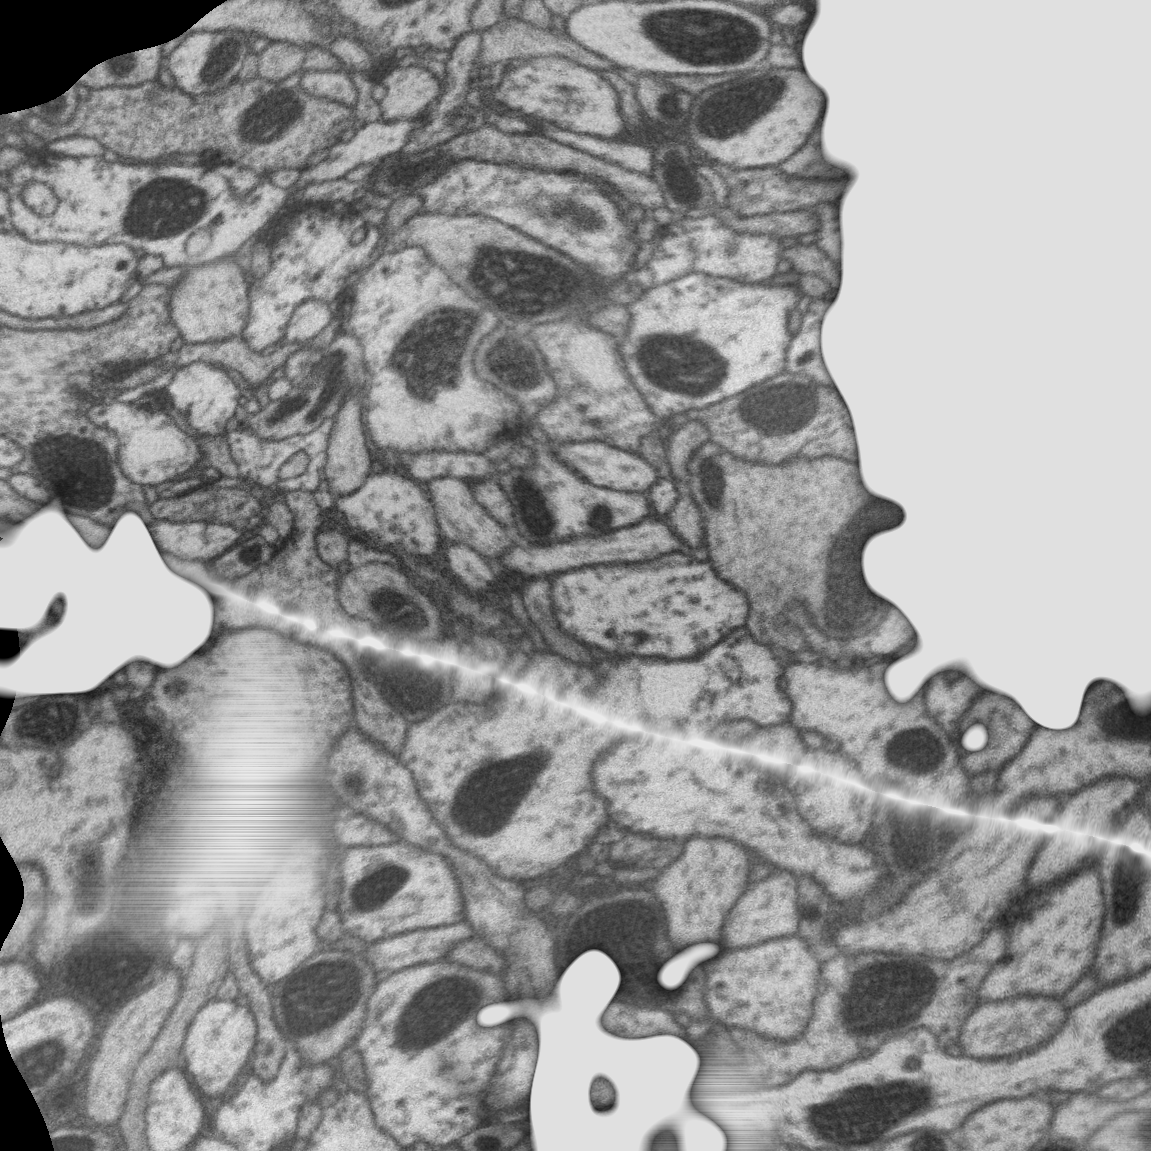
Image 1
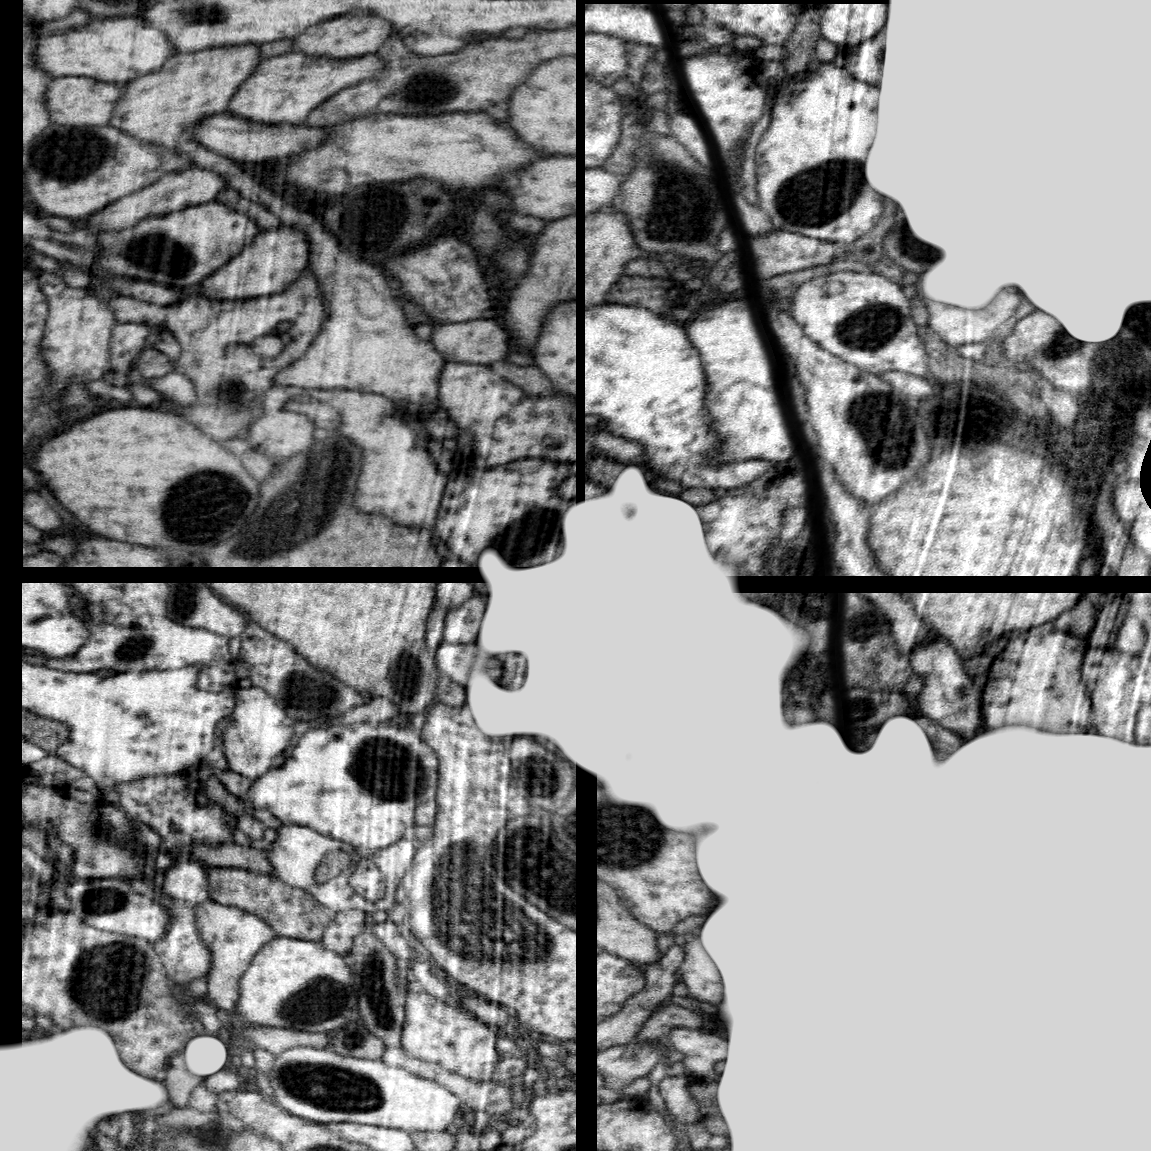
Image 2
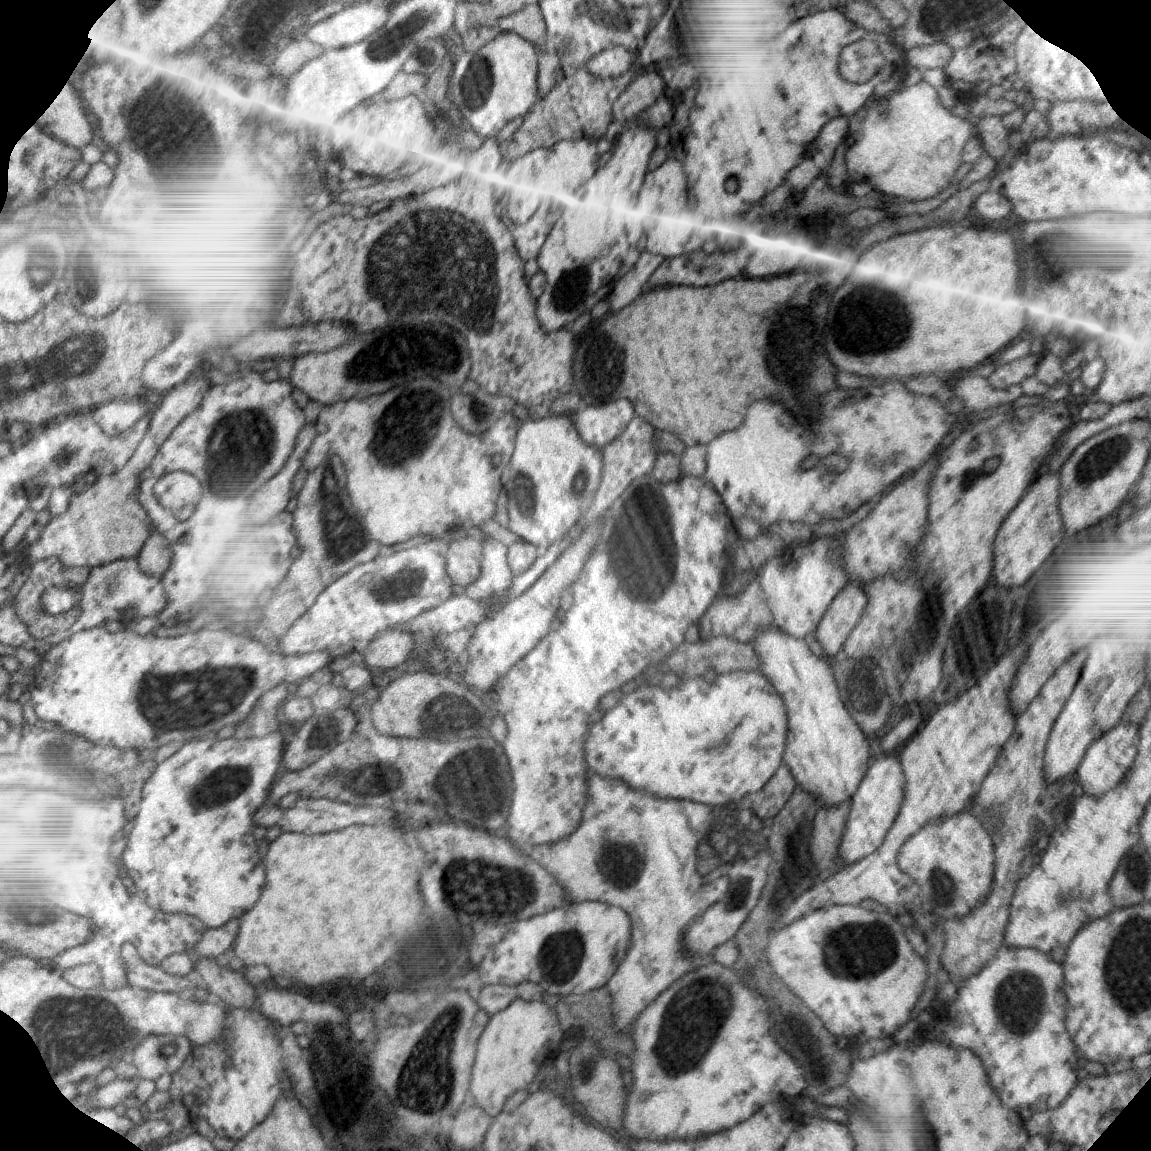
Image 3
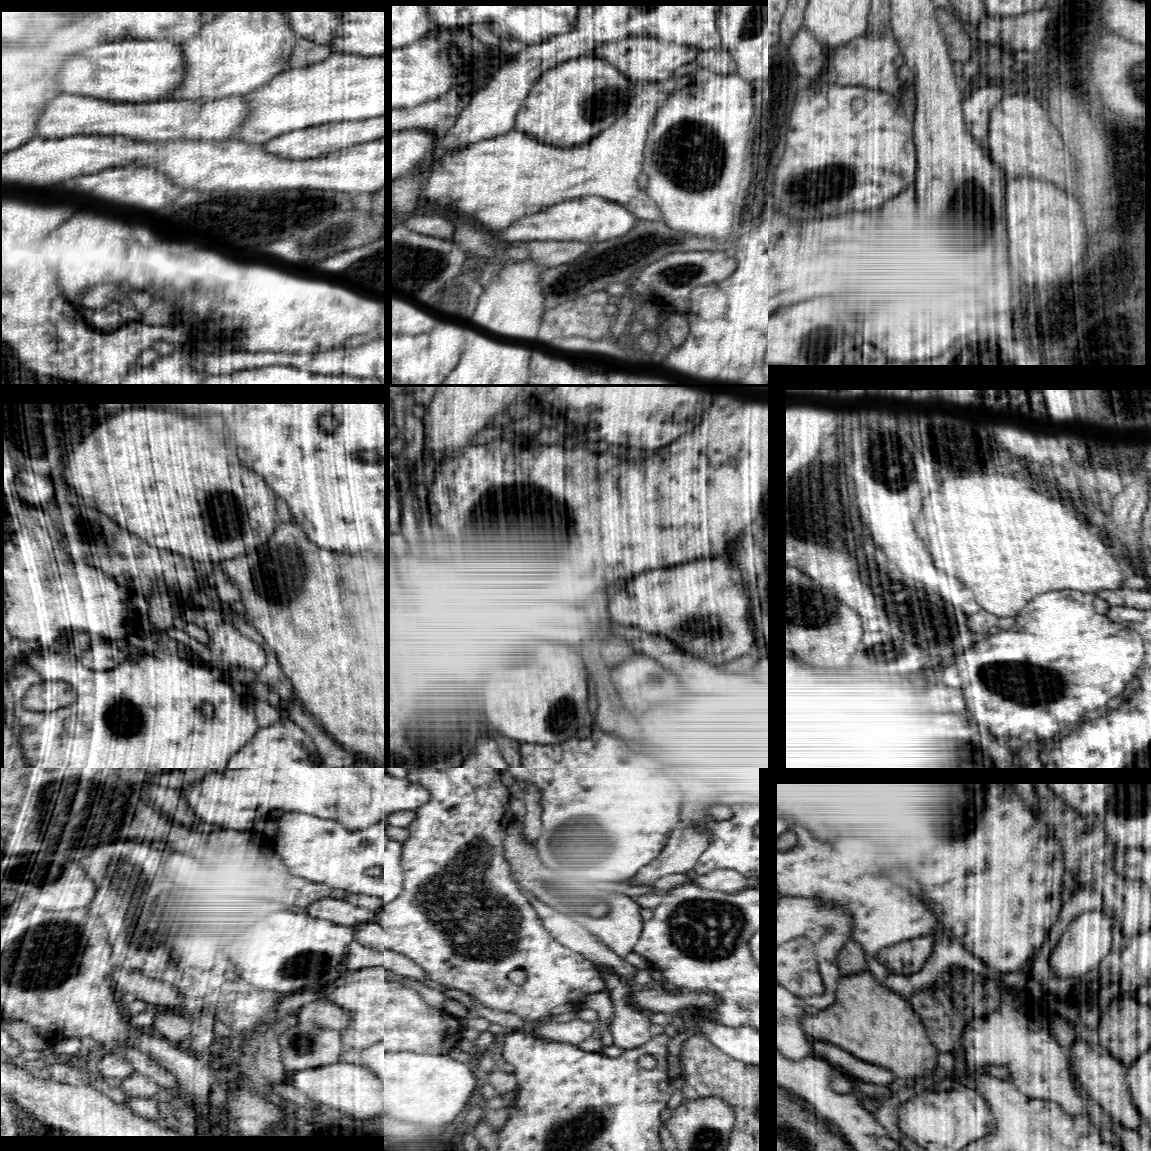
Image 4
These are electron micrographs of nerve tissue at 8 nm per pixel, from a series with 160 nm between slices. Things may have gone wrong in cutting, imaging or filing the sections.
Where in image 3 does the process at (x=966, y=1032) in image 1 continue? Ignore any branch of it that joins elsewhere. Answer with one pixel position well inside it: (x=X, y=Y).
(x=1106, y=760)

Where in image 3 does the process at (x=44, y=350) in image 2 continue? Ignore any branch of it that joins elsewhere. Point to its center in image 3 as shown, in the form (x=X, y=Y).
(x=1137, y=363)

